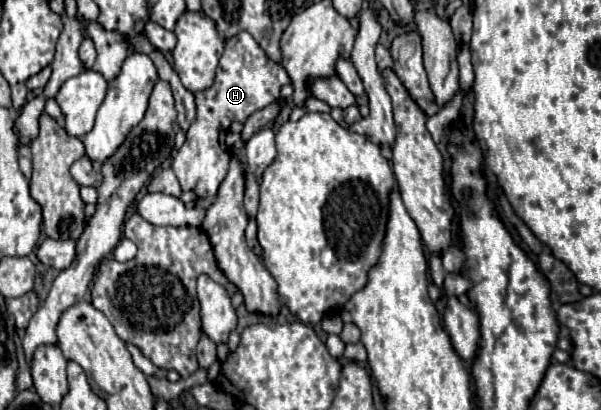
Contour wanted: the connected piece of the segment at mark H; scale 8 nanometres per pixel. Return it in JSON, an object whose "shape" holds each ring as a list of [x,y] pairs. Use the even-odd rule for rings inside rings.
{"shape":[[[241,32],[225,42],[225,52],[219,58],[217,76],[211,88],[195,94],[197,116],[187,130],[187,140],[179,148],[177,158],[171,168],[181,182],[183,190],[193,190],[199,198],[215,198],[219,184],[223,182],[231,150],[225,146],[225,136],[233,120],[247,120],[253,112],[273,104],[281,96],[281,88],[289,84],[289,74],[285,68],[261,50],[249,32]]]}

